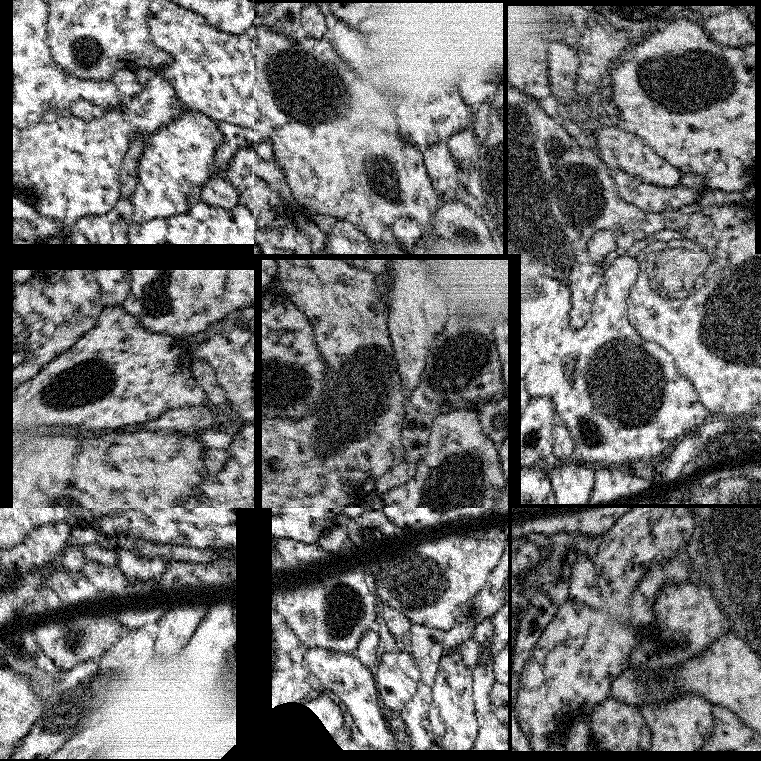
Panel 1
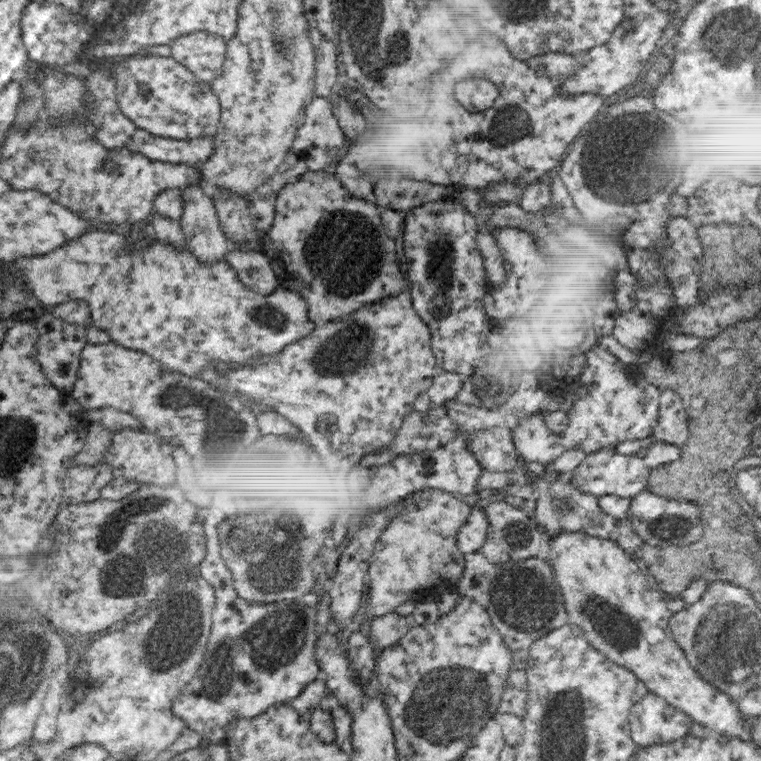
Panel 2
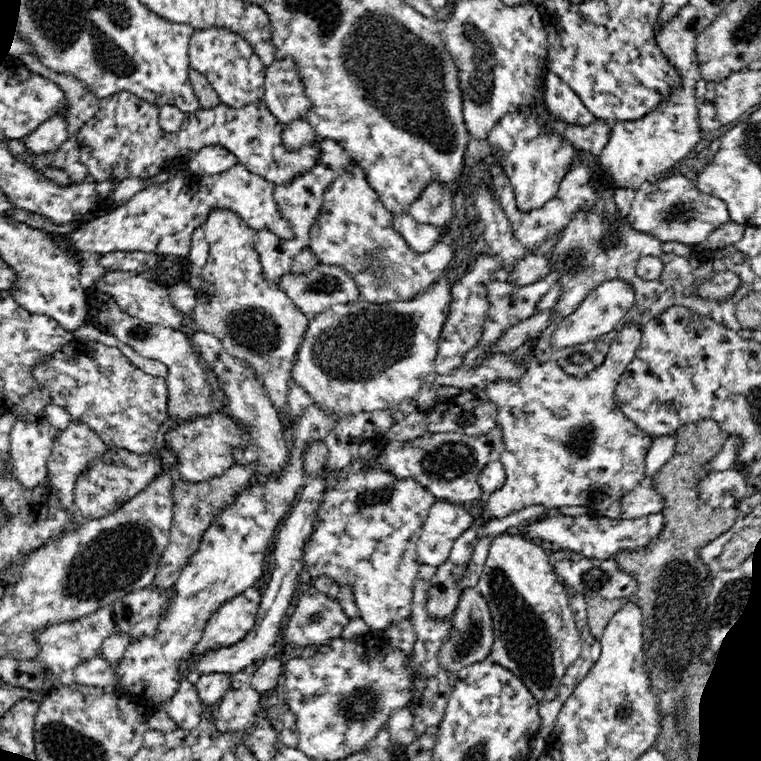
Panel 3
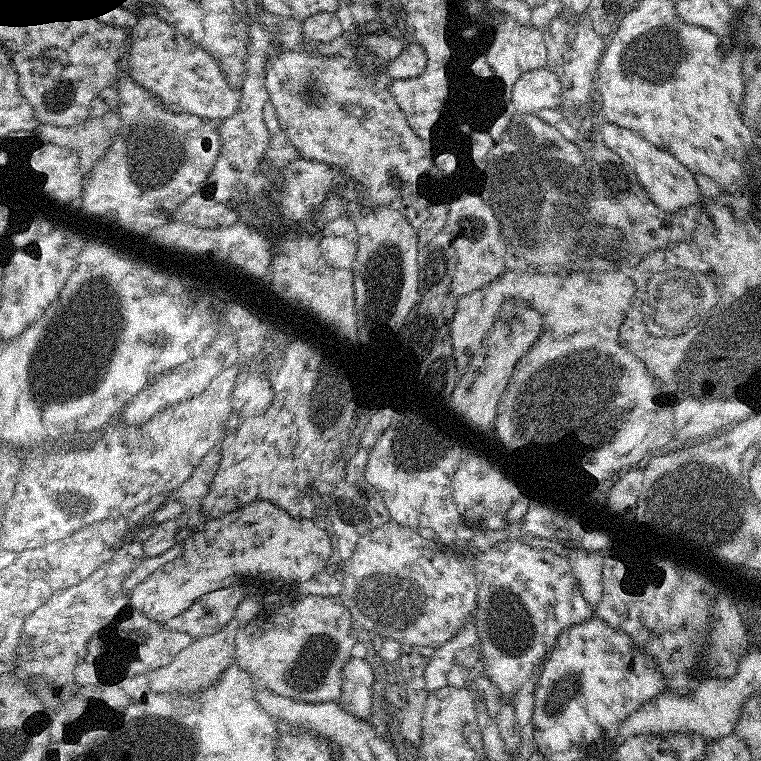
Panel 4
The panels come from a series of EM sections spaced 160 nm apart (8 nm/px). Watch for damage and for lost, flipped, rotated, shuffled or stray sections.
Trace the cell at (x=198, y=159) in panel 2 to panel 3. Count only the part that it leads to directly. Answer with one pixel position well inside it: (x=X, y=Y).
(x=87, y=17)

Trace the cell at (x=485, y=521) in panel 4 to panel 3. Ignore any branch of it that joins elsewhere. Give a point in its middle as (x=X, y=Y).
(x=447, y=521)

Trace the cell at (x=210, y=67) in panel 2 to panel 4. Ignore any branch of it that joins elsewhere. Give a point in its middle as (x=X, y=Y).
(x=65, y=62)

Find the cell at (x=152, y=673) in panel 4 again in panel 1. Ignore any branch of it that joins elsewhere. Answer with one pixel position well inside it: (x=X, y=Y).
(x=178, y=625)

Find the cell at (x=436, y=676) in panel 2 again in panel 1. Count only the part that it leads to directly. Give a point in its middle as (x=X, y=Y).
(x=454, y=722)

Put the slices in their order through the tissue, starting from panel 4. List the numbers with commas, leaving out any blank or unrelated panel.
4, 1, 3, 2

